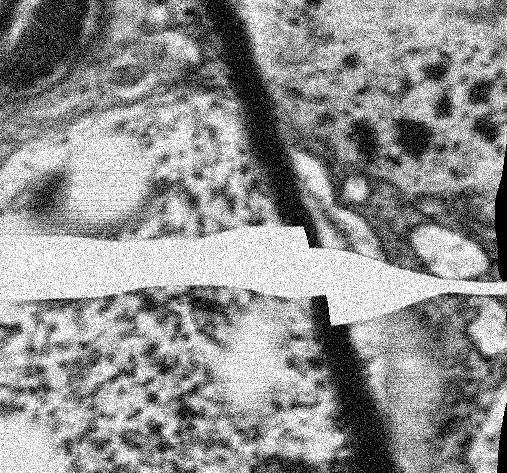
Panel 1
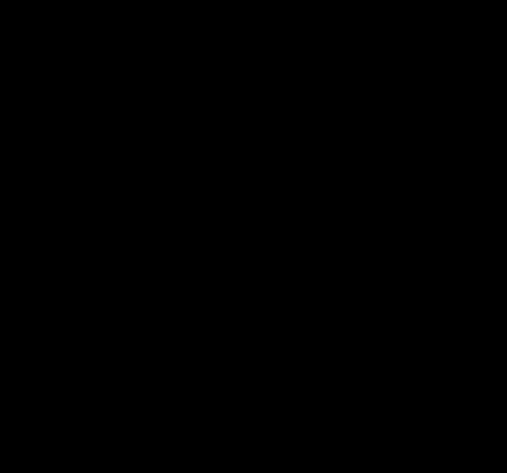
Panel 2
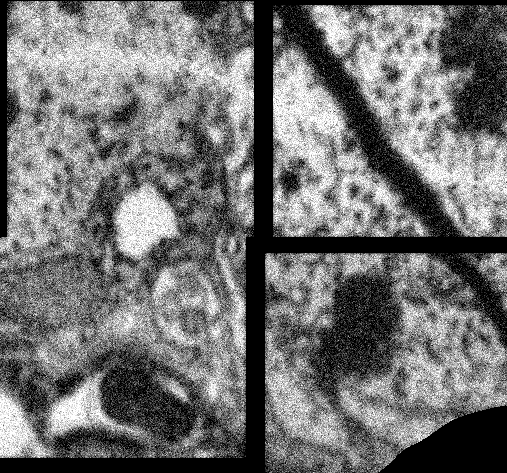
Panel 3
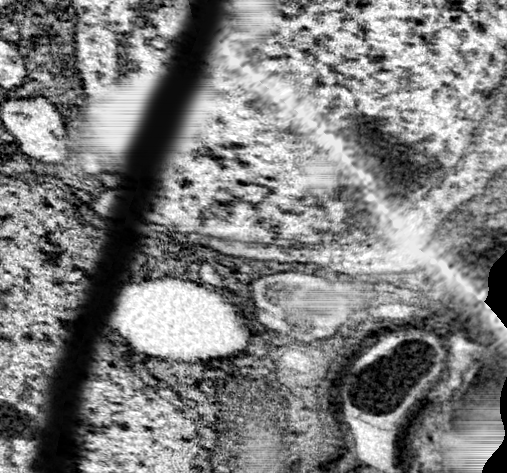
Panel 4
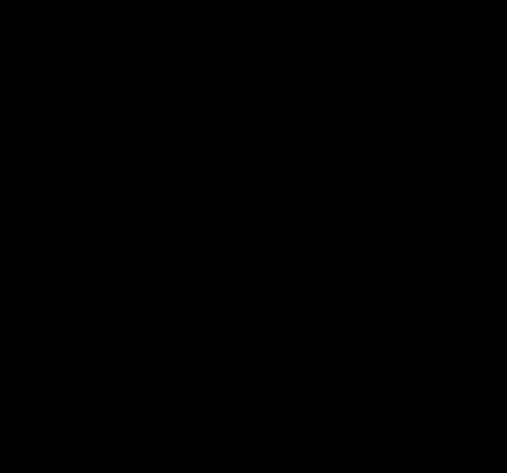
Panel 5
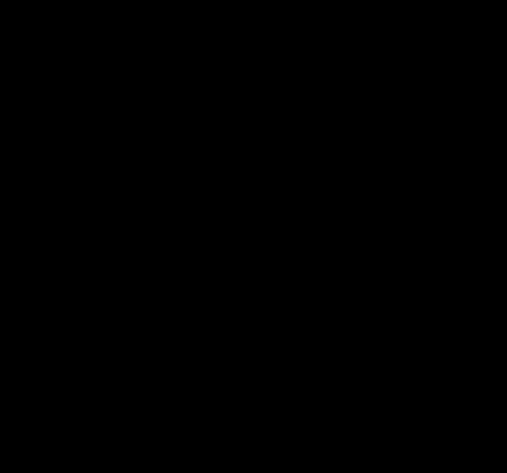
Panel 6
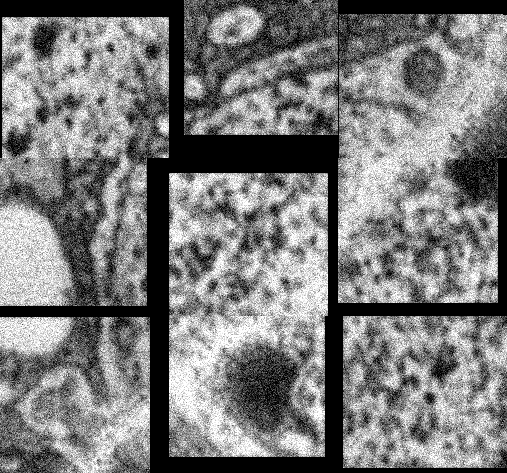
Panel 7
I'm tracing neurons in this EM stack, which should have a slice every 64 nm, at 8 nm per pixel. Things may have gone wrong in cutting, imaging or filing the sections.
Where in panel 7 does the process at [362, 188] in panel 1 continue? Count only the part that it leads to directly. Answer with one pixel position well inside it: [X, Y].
[189, 87]

